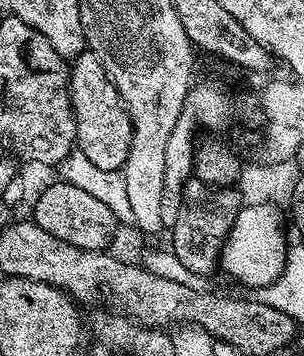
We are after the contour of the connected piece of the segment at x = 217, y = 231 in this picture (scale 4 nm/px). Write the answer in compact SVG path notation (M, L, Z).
M196 176L190 177L181 193L181 206L177 209L177 217L171 222L171 251L179 258L180 263L191 268L192 272L212 275L212 270L218 269L224 244L242 207L241 194L237 188L209 186L206 182L200 182Z

